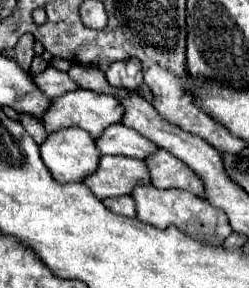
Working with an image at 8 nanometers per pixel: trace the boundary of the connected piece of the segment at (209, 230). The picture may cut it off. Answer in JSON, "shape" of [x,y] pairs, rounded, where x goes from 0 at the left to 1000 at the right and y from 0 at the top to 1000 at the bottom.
{"shape":[[[554,642],[530,656],[530,691],[546,698],[546,747],[562,767],[618,781],[618,788],[675,788],[699,781],[731,809],[747,809],[771,830],[843,844],[843,851],[892,851],[908,823],[932,809],[916,760],[884,726],[827,705],[811,684],[787,684],[779,670],[755,670],[739,656],[627,656],[618,642]]]}

